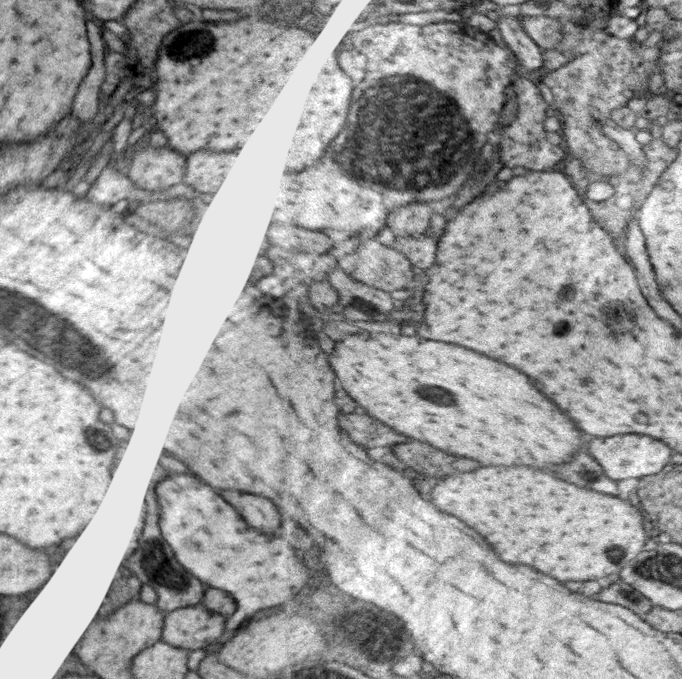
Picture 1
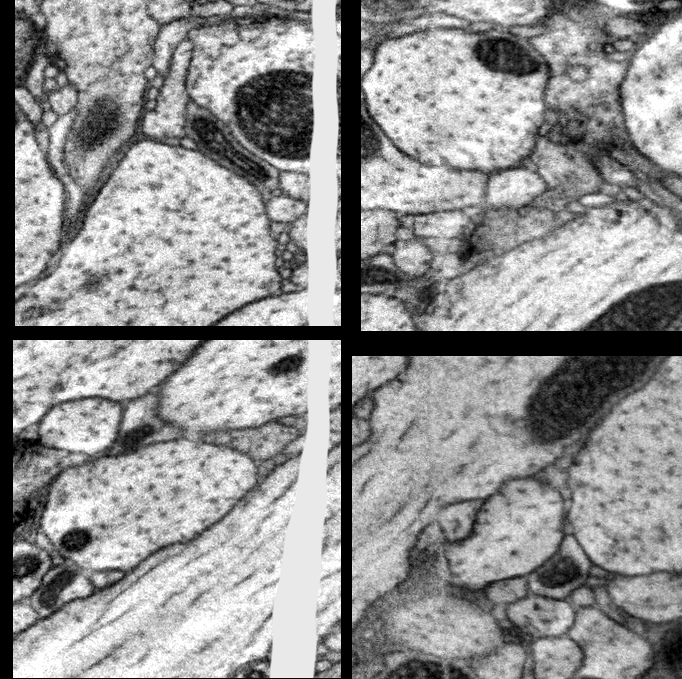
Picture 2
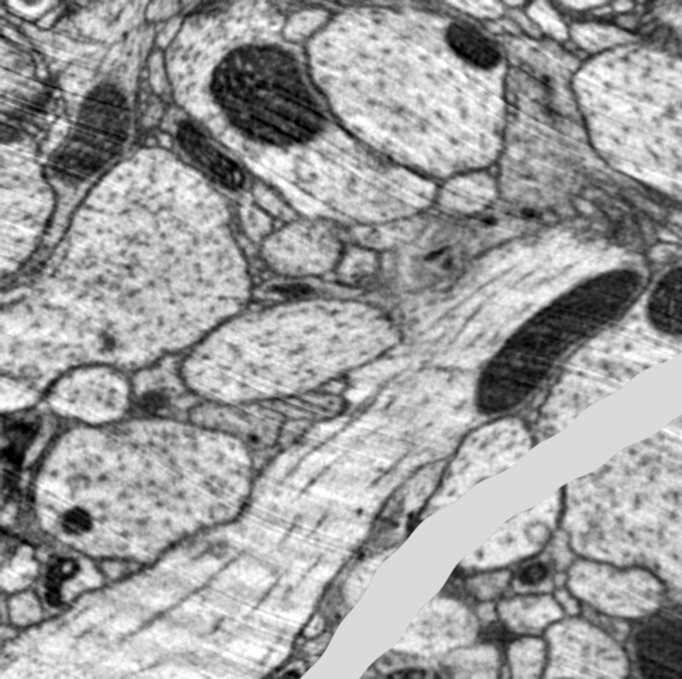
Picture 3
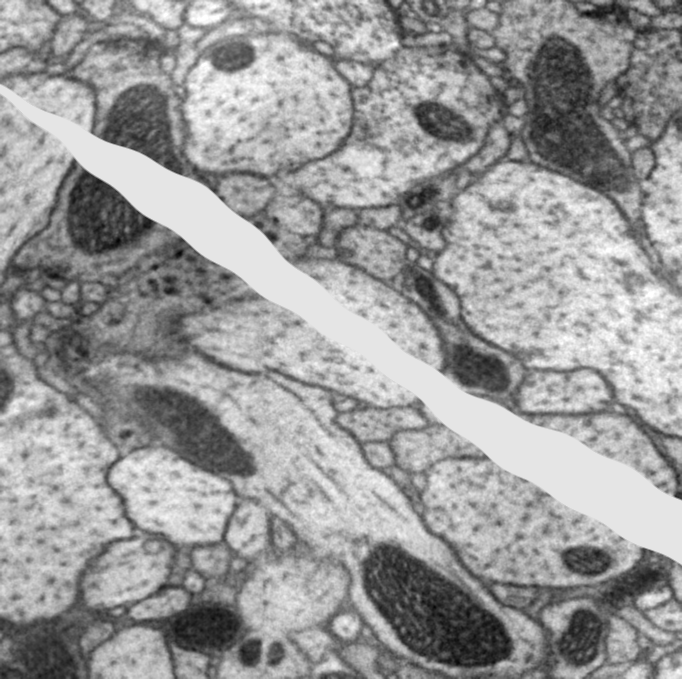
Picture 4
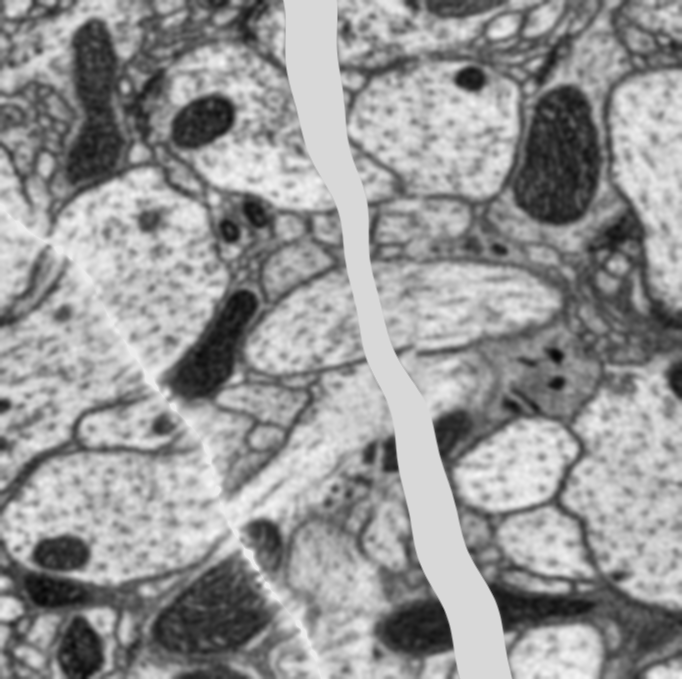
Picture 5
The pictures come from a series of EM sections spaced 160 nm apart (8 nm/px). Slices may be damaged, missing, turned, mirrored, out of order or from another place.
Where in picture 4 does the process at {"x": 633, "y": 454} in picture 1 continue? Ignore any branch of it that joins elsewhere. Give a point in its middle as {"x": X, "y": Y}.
{"x": 581, "y": 391}

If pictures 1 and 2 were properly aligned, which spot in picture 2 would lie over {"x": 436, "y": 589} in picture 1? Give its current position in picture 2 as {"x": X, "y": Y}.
{"x": 259, "y": 577}

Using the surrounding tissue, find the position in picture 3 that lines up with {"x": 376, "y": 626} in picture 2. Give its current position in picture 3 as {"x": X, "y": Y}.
{"x": 339, "y": 600}

